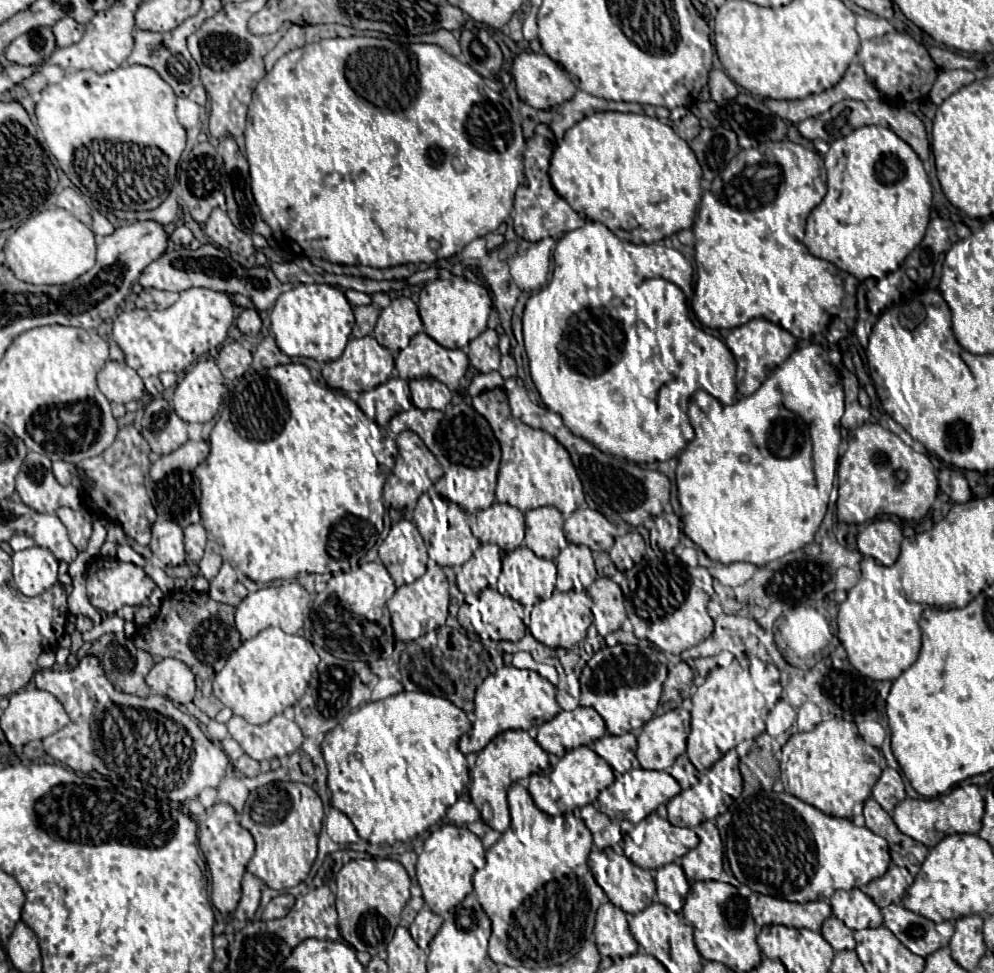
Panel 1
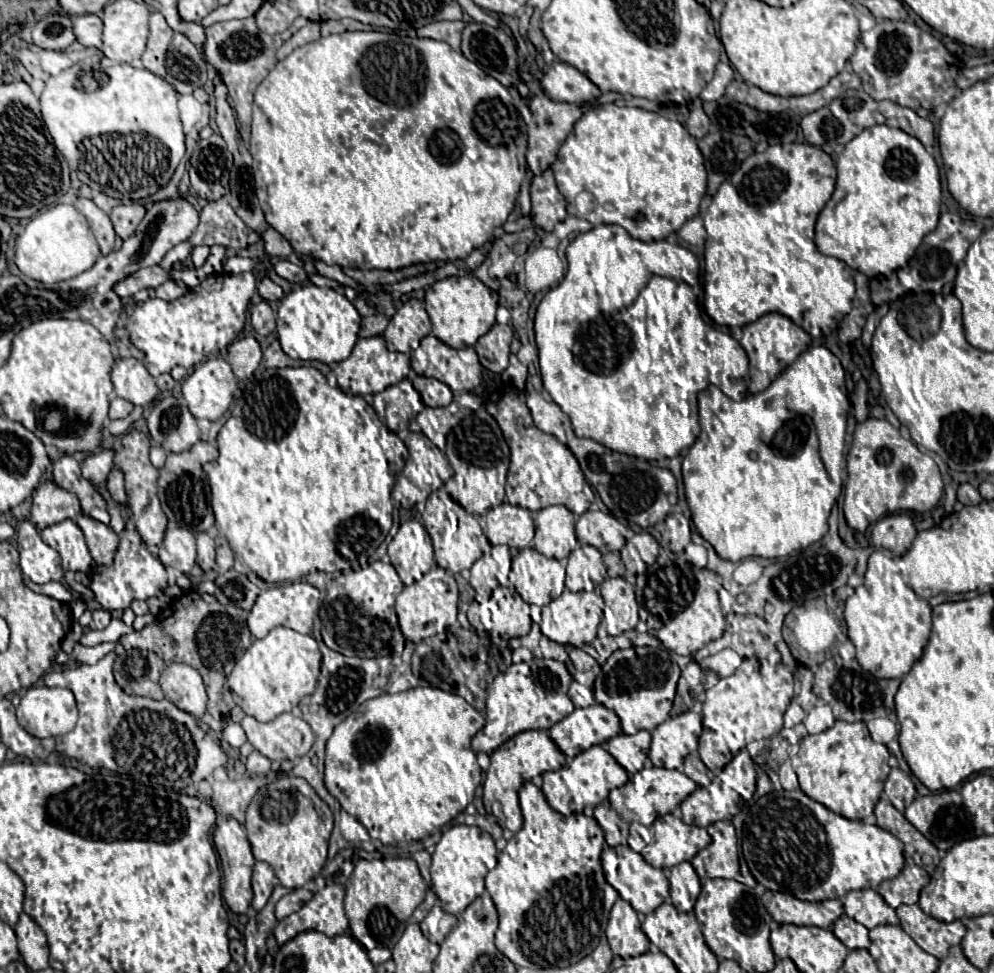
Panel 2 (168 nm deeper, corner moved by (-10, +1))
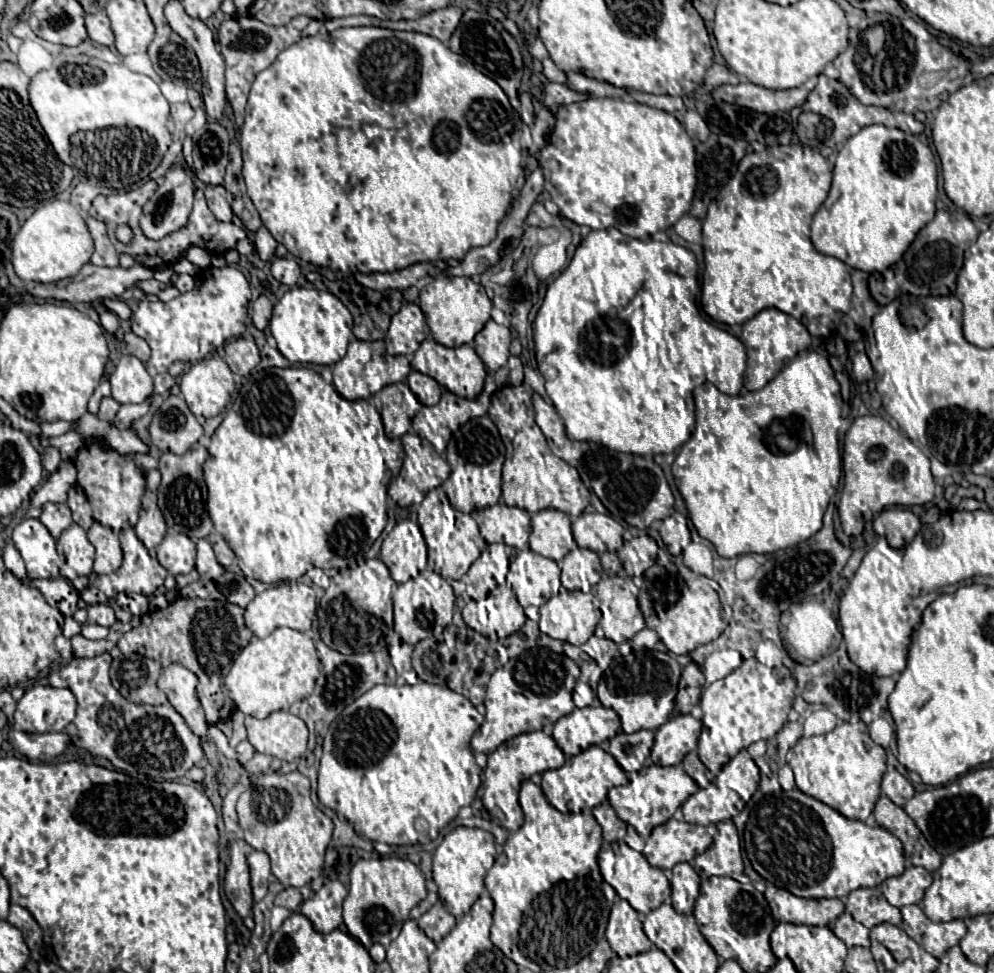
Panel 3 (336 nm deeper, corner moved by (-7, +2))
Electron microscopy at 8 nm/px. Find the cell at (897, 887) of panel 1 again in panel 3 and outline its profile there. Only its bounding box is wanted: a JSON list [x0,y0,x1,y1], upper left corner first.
[878,866,932,908]

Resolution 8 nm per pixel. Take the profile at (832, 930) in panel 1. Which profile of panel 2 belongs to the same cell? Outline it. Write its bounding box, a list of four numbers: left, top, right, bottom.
[833,915,871,949]

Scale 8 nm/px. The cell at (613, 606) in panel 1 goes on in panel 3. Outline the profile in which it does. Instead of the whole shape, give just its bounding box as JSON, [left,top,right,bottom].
[596,578,644,642]

